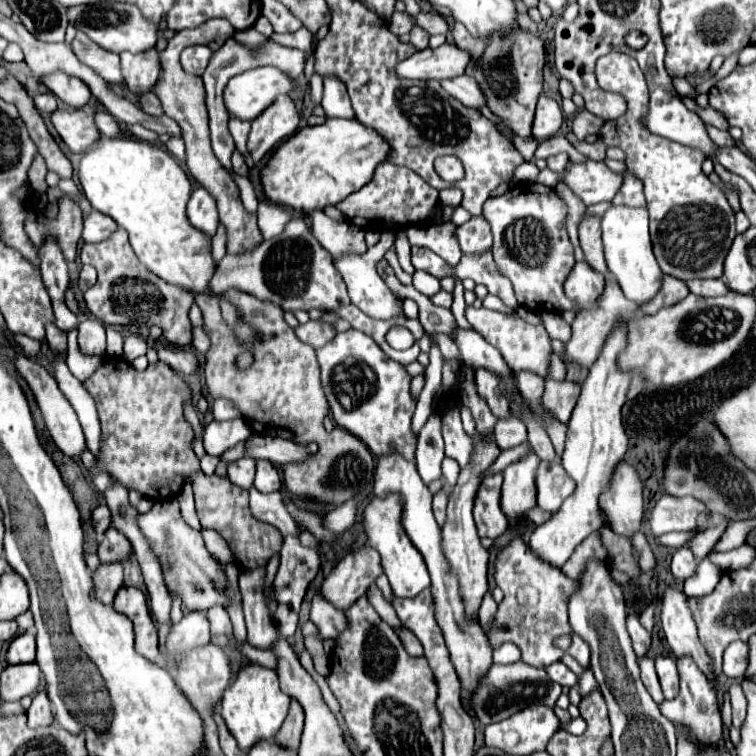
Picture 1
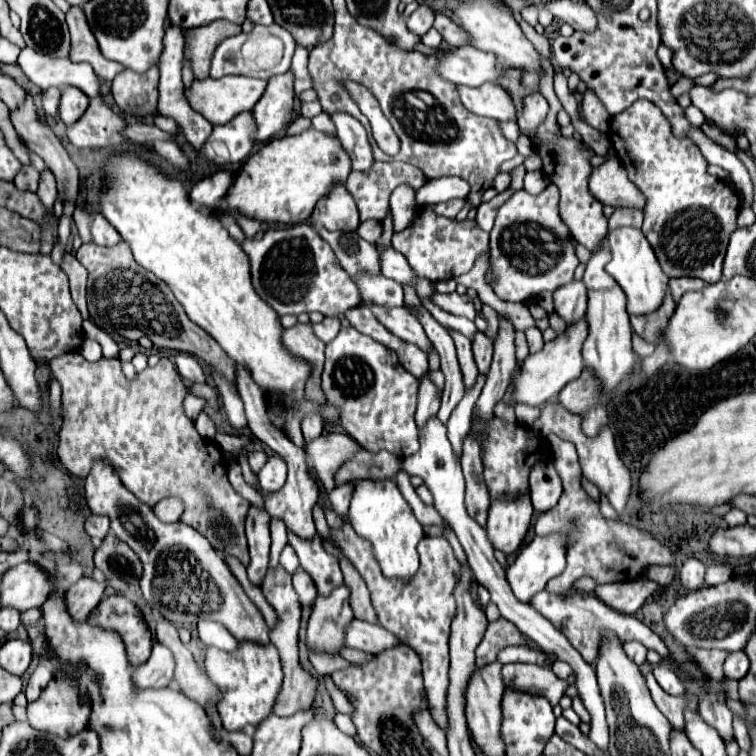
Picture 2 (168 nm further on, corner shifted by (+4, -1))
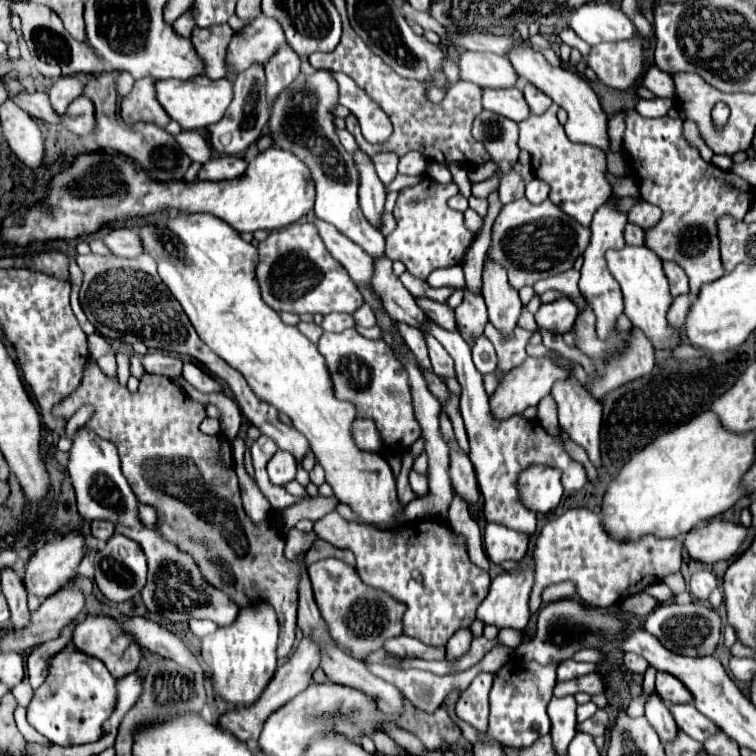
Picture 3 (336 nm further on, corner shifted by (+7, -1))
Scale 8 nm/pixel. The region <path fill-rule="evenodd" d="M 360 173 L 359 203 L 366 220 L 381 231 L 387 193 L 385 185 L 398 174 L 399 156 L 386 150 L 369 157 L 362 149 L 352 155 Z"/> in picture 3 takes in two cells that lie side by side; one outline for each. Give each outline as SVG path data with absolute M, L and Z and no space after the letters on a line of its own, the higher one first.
M362 149L357 150L352 156L358 168L358 173L360 173L358 191L360 209L362 209L366 220L372 224L372 227L381 231L382 215L385 212L387 197L385 185L382 185L382 181L378 178L371 157L365 154Z
M383 150L375 156L372 156L371 160L378 174L378 178L382 181L382 185L387 185L397 176L399 156L396 153Z

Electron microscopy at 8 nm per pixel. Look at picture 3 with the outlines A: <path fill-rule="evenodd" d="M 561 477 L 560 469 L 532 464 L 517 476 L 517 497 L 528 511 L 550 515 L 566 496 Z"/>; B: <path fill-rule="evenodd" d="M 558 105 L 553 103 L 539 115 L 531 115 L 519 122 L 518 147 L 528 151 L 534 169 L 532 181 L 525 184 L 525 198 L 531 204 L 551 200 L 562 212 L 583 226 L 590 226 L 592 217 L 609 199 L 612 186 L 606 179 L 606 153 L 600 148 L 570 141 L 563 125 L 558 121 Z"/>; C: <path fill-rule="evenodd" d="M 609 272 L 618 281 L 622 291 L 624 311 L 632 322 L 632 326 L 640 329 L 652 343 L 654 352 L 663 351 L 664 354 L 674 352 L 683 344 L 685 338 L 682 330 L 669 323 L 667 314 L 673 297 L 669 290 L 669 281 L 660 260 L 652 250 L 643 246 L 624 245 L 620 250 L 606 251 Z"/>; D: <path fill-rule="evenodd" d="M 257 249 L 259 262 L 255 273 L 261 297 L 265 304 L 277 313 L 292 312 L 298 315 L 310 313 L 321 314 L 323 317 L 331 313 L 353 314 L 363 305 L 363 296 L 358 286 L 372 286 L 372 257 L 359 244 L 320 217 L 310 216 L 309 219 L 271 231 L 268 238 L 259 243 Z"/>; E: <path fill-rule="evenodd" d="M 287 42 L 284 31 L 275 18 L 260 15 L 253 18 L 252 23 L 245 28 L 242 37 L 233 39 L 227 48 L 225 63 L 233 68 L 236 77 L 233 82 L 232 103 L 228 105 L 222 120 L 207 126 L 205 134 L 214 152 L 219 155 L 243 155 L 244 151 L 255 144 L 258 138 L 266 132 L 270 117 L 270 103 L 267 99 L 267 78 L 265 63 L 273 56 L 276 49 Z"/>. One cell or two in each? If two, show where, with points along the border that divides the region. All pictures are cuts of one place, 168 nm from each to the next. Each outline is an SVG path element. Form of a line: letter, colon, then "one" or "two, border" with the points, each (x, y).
A: one
B: two, border (535, 177), (538, 177), (548, 185), (550, 188), (549, 198)
C: one
D: two, border (309, 219), (324, 247), (358, 285)
E: two, border (264, 65), (260, 62), (252, 62), (236, 75)

